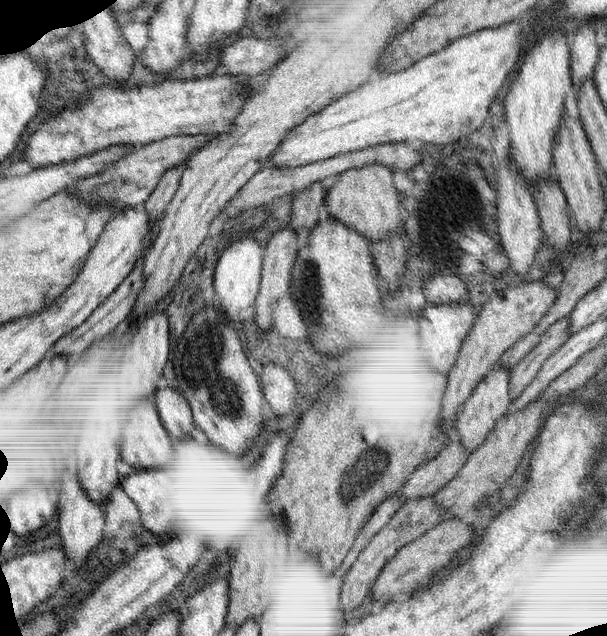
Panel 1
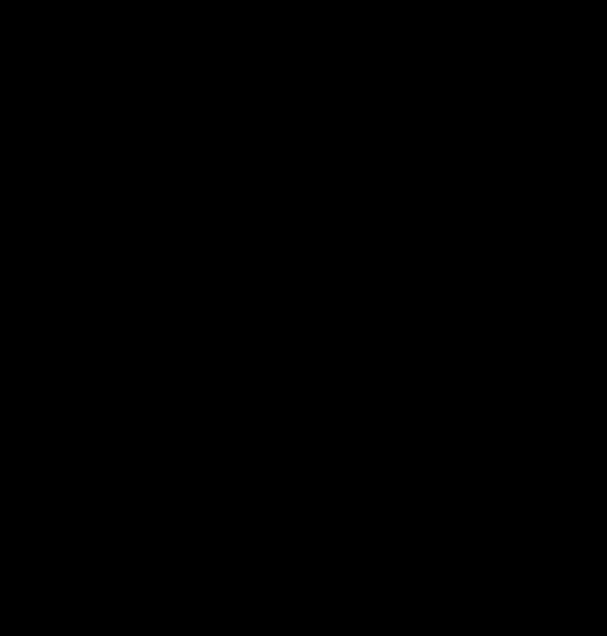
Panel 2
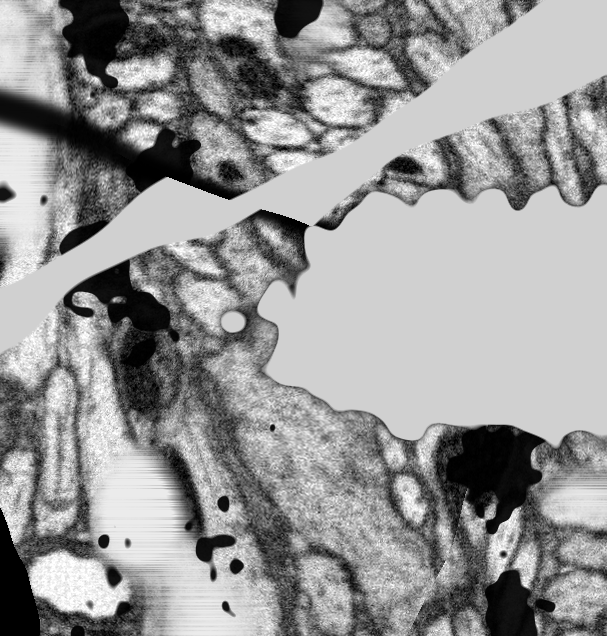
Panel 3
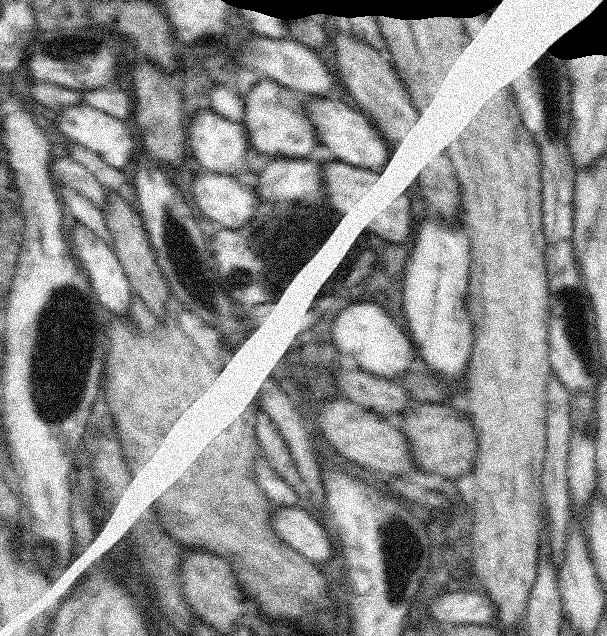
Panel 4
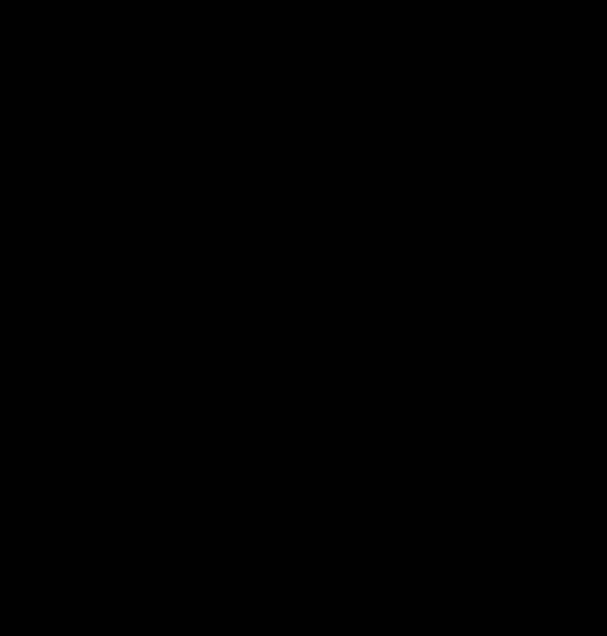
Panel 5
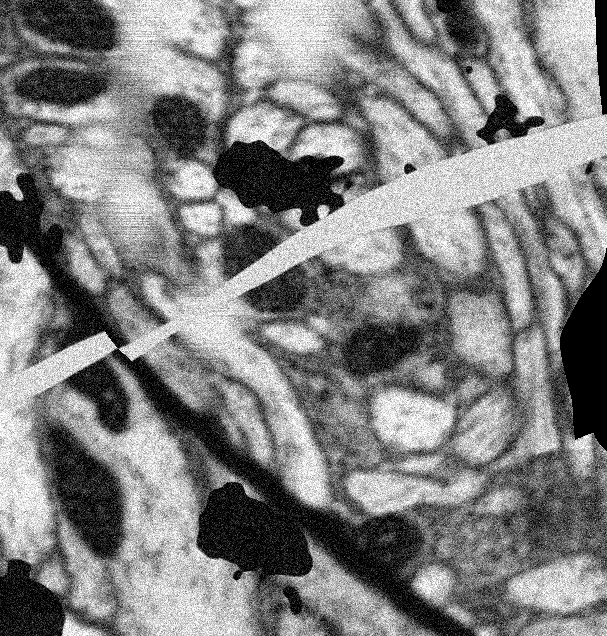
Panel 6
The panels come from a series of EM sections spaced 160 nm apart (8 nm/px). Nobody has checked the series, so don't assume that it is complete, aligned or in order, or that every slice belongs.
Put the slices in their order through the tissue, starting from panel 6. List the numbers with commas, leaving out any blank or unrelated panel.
6, 3, 4, 1

